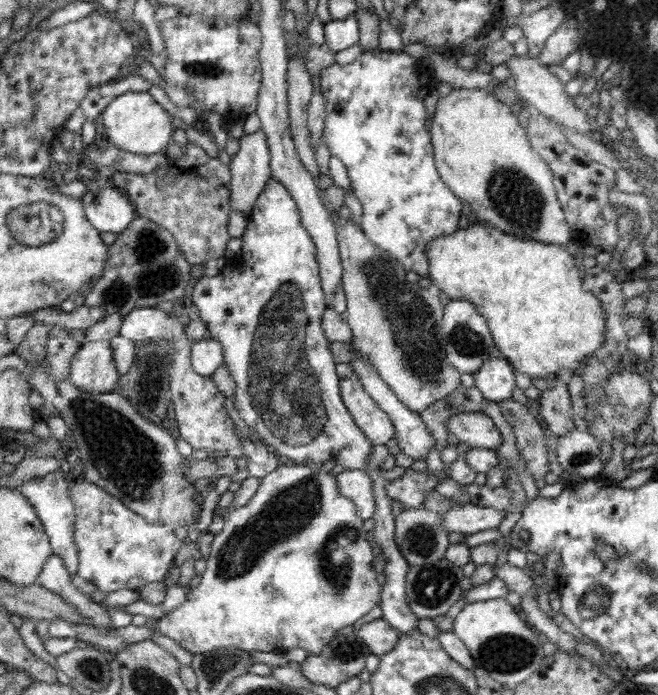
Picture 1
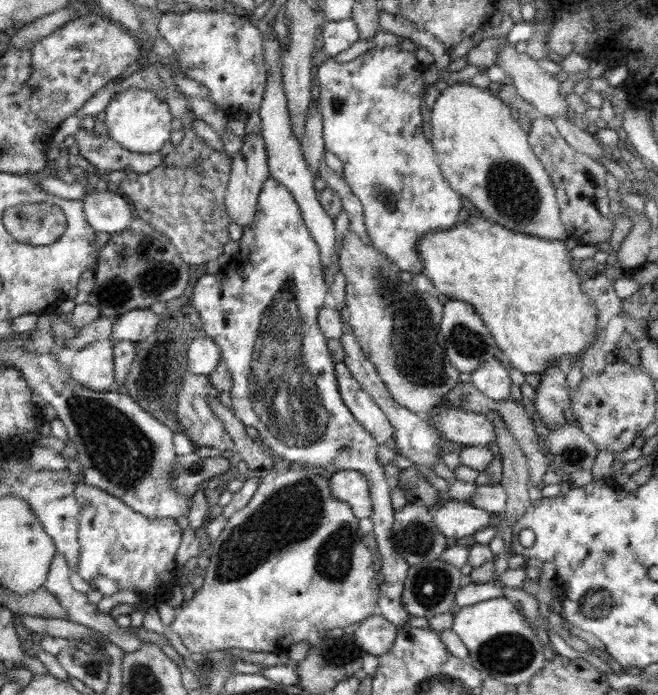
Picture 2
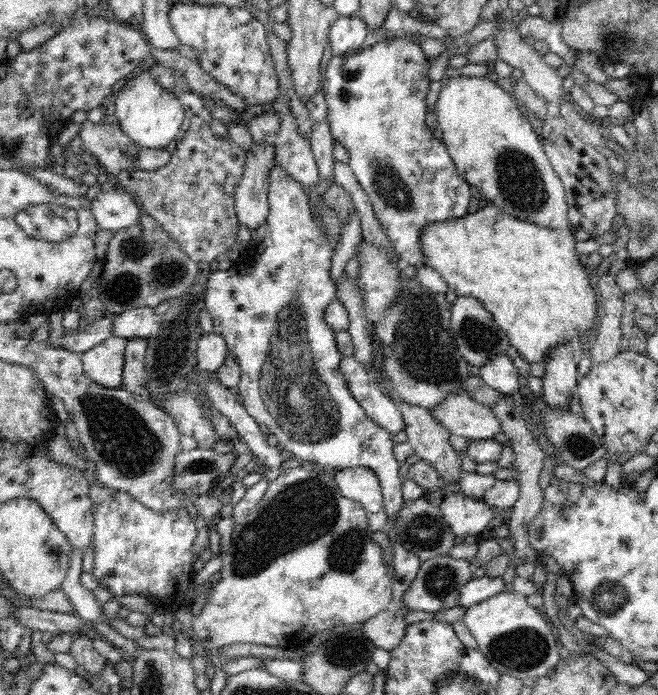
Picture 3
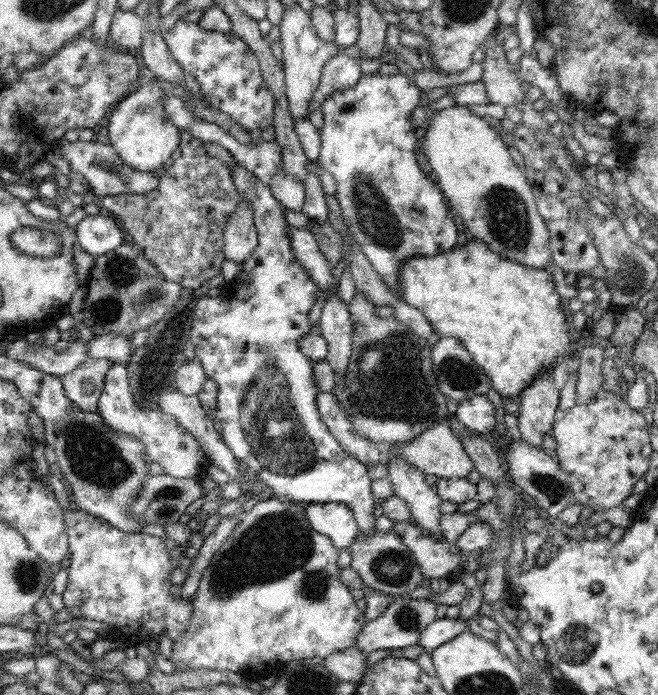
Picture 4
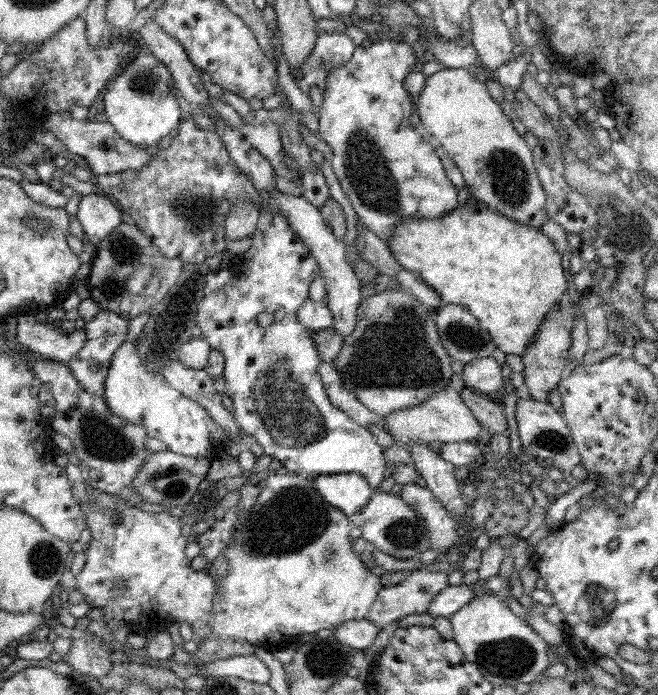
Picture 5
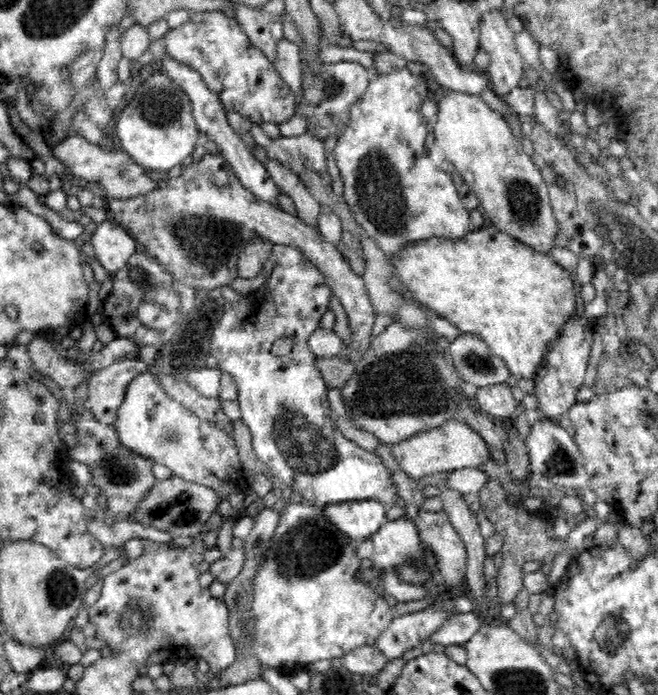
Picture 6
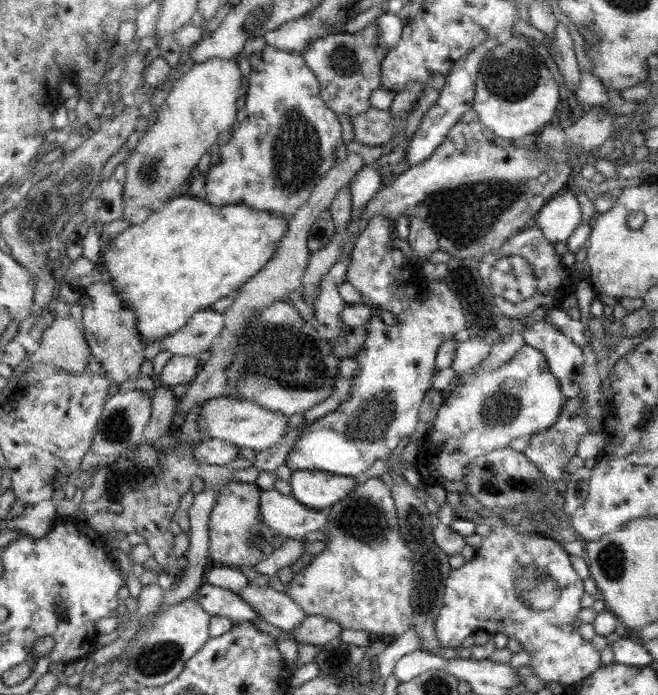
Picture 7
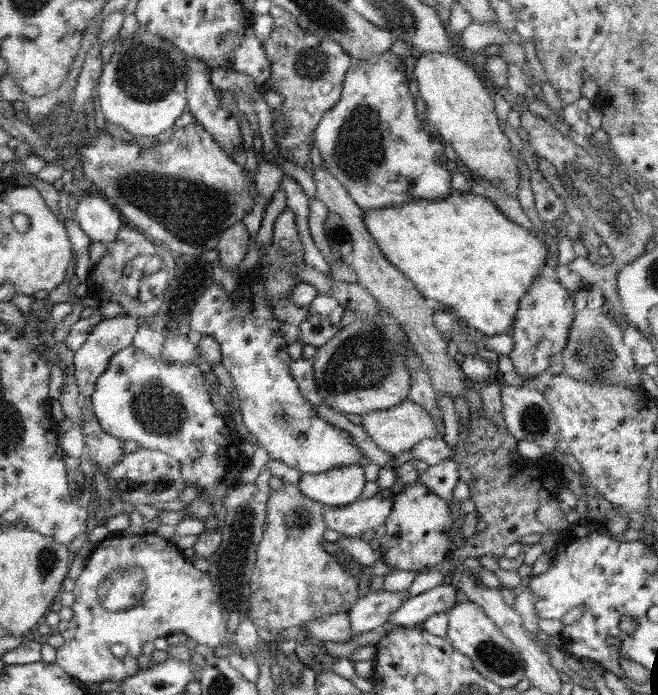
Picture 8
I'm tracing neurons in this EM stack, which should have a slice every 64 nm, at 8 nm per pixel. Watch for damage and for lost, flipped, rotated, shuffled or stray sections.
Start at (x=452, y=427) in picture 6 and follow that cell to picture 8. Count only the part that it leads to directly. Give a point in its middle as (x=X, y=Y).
(x=398, y=430)

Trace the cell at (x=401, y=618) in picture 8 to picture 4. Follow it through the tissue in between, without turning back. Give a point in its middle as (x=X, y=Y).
(x=440, y=631)

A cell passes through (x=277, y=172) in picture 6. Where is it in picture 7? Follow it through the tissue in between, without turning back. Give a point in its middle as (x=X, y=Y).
(x=366, y=182)

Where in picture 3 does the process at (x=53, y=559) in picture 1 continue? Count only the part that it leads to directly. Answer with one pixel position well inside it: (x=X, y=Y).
(x=89, y=609)

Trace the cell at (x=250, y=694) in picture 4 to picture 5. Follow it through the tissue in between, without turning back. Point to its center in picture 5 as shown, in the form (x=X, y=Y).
(x=249, y=667)

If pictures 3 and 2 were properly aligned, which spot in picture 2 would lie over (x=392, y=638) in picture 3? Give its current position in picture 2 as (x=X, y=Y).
(x=379, y=643)

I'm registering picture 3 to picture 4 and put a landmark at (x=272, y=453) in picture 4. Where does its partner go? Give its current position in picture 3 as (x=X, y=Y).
(x=295, y=422)

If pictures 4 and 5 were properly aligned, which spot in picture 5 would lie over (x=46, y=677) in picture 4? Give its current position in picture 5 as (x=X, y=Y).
(x=66, y=659)

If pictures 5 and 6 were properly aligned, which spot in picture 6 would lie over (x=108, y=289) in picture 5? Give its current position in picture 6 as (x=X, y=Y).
(x=123, y=317)

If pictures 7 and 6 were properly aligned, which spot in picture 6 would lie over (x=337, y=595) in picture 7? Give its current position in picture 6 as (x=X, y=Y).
(x=336, y=623)

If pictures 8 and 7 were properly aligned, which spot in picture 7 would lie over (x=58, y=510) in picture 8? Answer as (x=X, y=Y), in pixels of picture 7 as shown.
(x=599, y=510)

